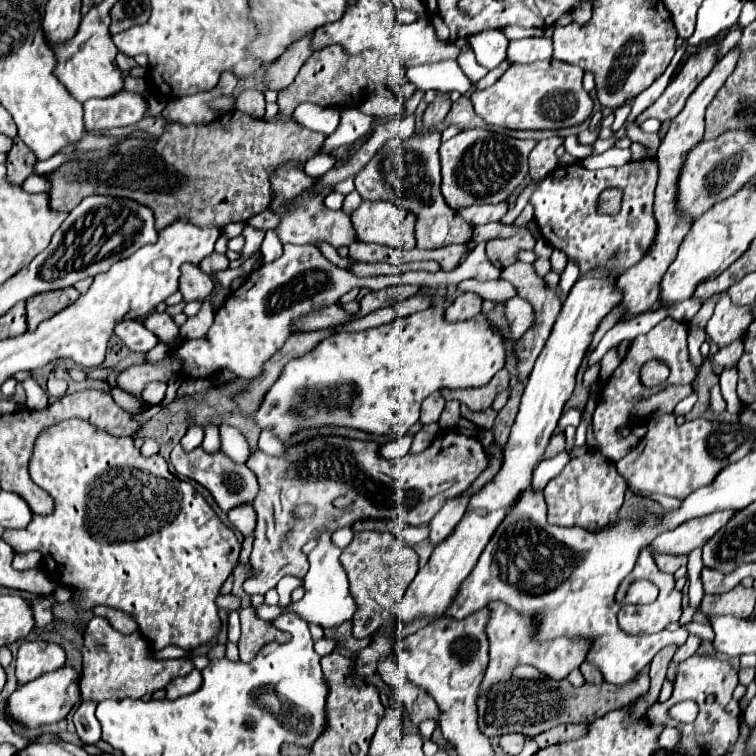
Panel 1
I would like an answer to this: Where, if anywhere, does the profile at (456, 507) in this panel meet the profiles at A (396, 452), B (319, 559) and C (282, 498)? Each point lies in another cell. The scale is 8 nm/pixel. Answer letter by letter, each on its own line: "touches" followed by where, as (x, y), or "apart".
A: apart
B: apart
C: touches (443, 504)

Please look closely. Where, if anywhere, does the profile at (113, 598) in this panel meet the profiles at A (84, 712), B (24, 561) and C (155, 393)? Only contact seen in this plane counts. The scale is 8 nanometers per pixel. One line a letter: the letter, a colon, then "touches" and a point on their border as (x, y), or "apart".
A: apart
B: touches (32, 551)
C: apart

